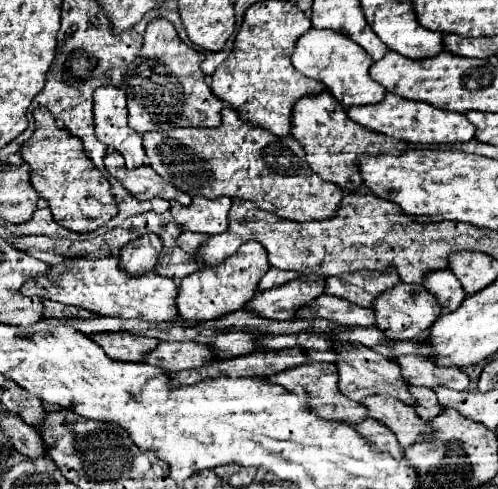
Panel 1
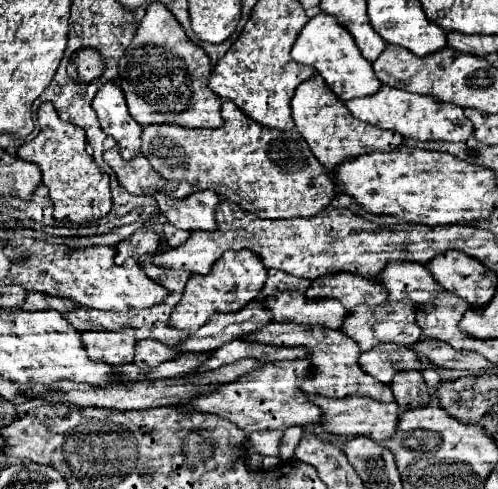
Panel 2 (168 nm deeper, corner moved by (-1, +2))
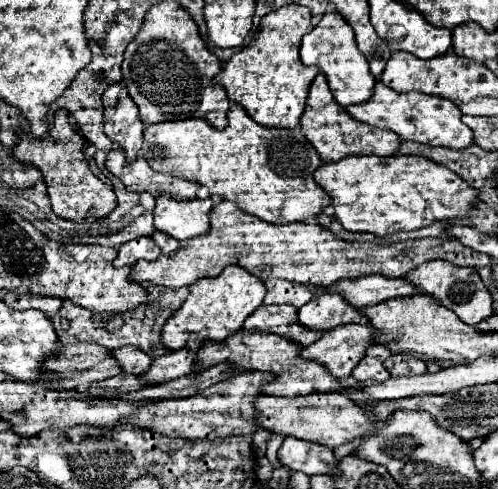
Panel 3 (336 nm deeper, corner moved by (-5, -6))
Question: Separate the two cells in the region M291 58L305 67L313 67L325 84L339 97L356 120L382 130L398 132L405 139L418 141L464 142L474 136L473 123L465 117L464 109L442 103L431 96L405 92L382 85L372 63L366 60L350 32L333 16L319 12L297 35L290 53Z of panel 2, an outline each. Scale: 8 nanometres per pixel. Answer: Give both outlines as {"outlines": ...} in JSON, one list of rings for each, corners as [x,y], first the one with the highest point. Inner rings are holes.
{"outlines":[[[[319,12],[317,16],[310,18],[297,35],[290,56],[305,67],[315,68],[333,95],[343,103],[354,98],[373,96],[381,89],[382,82],[375,76],[372,63],[363,57],[350,32],[329,14]]],[[[381,85],[373,96],[347,100],[345,107],[356,120],[382,130],[398,132],[405,139],[418,141],[464,142],[474,136],[473,123],[465,117],[464,109],[442,103],[431,96],[405,92],[392,86]]]]}

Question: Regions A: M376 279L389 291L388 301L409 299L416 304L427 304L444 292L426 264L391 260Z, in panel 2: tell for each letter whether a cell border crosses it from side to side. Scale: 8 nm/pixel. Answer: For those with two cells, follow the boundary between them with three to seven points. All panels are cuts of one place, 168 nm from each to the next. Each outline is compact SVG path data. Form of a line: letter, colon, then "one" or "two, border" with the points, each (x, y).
A: one

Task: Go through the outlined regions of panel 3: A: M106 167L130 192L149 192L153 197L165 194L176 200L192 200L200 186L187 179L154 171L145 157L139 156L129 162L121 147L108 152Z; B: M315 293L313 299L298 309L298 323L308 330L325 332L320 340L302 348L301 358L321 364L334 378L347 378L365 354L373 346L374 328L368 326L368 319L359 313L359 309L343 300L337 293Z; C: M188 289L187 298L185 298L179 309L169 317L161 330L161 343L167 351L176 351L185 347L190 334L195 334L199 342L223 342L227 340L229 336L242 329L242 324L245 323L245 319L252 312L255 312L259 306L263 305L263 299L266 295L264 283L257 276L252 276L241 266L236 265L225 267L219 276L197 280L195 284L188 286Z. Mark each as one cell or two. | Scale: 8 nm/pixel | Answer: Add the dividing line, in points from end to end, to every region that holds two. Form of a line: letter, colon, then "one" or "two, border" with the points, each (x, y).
A: one
B: two, border (367, 324), (348, 323), (335, 326), (325, 332)
C: one

